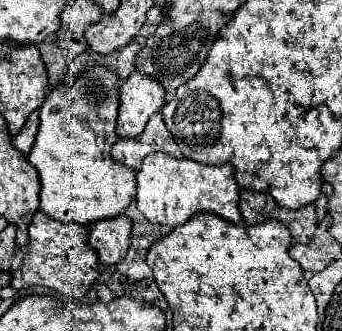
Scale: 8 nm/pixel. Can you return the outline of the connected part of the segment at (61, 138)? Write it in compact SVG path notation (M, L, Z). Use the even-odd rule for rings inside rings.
M94 63L86 67L78 77L66 77L62 83L50 91L40 109L40 127L28 161L40 173L40 209L52 219L66 223L88 225L98 219L110 219L124 213L130 201L136 197L136 171L114 161L110 157L112 145L118 141L116 121L120 107L120 85L118 71L114 67L106 67Z

